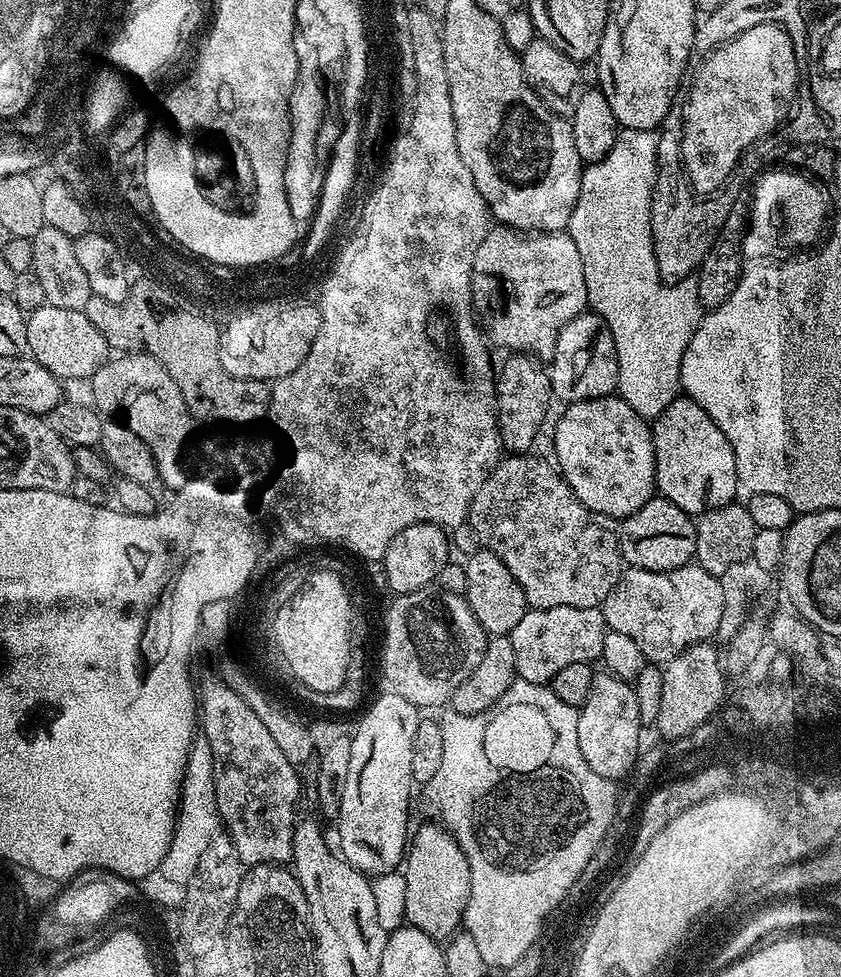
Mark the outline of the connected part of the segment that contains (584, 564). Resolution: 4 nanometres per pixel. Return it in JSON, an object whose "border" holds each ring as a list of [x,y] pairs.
{"border":[[[508,454],[497,463],[496,469],[489,474],[486,482],[482,482],[482,486],[478,486],[478,494],[474,494],[474,498],[470,502],[470,510],[468,511],[467,527],[472,527],[472,532],[476,535],[476,540],[481,549],[498,554],[498,558],[502,558],[502,562],[506,562],[506,570],[510,570],[510,574],[514,574],[514,578],[518,578],[518,586],[522,586],[522,594],[526,594],[526,602],[529,608],[553,608],[554,606],[574,606],[575,608],[600,608],[605,598],[610,594],[610,590],[614,590],[614,586],[620,581],[620,574],[624,571],[626,565],[620,555],[620,541],[617,533],[612,532],[608,528],[603,528],[601,521],[597,519],[593,513],[576,495],[574,490],[570,490],[570,486],[564,481],[563,476],[551,463],[548,464],[544,460],[539,460],[533,454]]]}

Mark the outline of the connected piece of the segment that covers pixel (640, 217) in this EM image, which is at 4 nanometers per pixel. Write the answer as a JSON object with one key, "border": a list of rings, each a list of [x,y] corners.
{"border":[[[623,129],[616,135],[614,146],[610,154],[601,160],[593,160],[585,167],[582,174],[582,186],[578,194],[578,202],[574,206],[574,214],[570,214],[570,222],[566,229],[572,237],[574,246],[578,246],[578,254],[582,254],[582,274],[586,274],[586,294],[588,295],[588,308],[597,312],[604,319],[606,326],[610,326],[610,334],[614,338],[614,350],[618,358],[618,395],[621,400],[628,403],[639,416],[655,418],[670,406],[681,395],[680,367],[682,354],[686,354],[686,346],[690,346],[690,338],[694,338],[694,330],[698,330],[702,319],[702,309],[698,298],[698,279],[695,275],[679,280],[677,284],[665,284],[658,274],[658,262],[652,245],[652,191],[656,185],[656,151],[658,150],[659,135],[653,130]]]}

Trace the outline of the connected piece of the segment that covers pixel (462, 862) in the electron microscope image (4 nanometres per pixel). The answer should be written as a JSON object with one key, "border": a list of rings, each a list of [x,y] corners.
{"border":[[[437,823],[426,824],[413,833],[406,849],[402,874],[406,878],[405,921],[430,939],[447,941],[461,931],[464,911],[472,893],[470,862],[462,854],[449,830]]]}

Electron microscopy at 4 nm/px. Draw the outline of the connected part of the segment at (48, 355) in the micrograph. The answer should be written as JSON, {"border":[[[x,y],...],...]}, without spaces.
{"border":[[[45,303],[27,313],[24,344],[27,355],[45,367],[60,382],[74,378],[87,381],[110,356],[106,338],[98,334],[97,328],[90,323],[90,318],[86,318],[82,310],[62,310],[58,306]]]}

